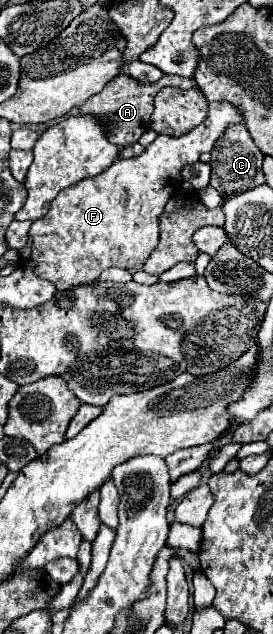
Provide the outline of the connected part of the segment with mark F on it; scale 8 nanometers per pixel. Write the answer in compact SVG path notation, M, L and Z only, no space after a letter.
M210 103L208 117L198 127L194 127L190 133L182 137L170 137L170 135L158 135L152 145L144 149L144 153L132 157L132 159L116 159L112 167L108 167L104 173L82 179L80 183L64 189L58 193L54 203L50 203L50 209L44 217L36 219L30 227L30 267L36 271L38 277L54 283L60 291L72 289L76 285L92 283L100 277L100 273L108 267L122 267L128 271L142 269L144 261L152 253L152 247L158 243L158 215L164 211L170 193L174 193L182 185L180 169L188 163L196 163L202 153L212 151L216 139L226 131L228 123L240 123L242 113L232 103Z

